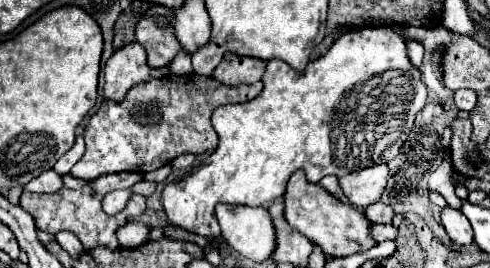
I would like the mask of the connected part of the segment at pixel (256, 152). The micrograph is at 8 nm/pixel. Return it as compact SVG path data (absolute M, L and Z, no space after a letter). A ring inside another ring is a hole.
M366 27L366 29L360 29L360 31L346 31L344 35L340 35L334 41L334 45L330 47L330 51L326 55L310 61L304 71L296 71L294 67L290 67L288 63L284 63L280 59L270 59L270 61L266 61L266 73L262 77L262 83L264 83L264 89L262 89L262 93L256 99L246 101L246 103L238 103L238 105L222 105L222 107L218 107L212 113L212 125L214 125L214 131L220 137L220 143L218 143L216 151L212 155L208 155L198 165L196 171L192 169L184 179L168 183L164 187L164 191L162 191L162 205L164 205L164 211L166 211L166 217L168 217L170 225L176 225L176 227L182 227L186 231L198 233L202 237L218 237L220 229L218 229L218 223L214 219L214 205L218 201L230 203L230 205L252 205L252 207L258 207L258 205L266 205L266 203L282 197L284 191L286 191L288 177L296 169L302 169L310 183L318 183L326 175L344 177L344 175L348 175L352 171L358 171L358 169L364 169L364 167L388 163L392 159L392 155L396 155L396 143L404 143L408 133L412 131L414 119L422 111L422 107L426 105L426 95L428 95L428 89L422 83L422 75L420 75L418 67L412 67L412 61L408 59L406 41L400 35L396 35L390 27Z

